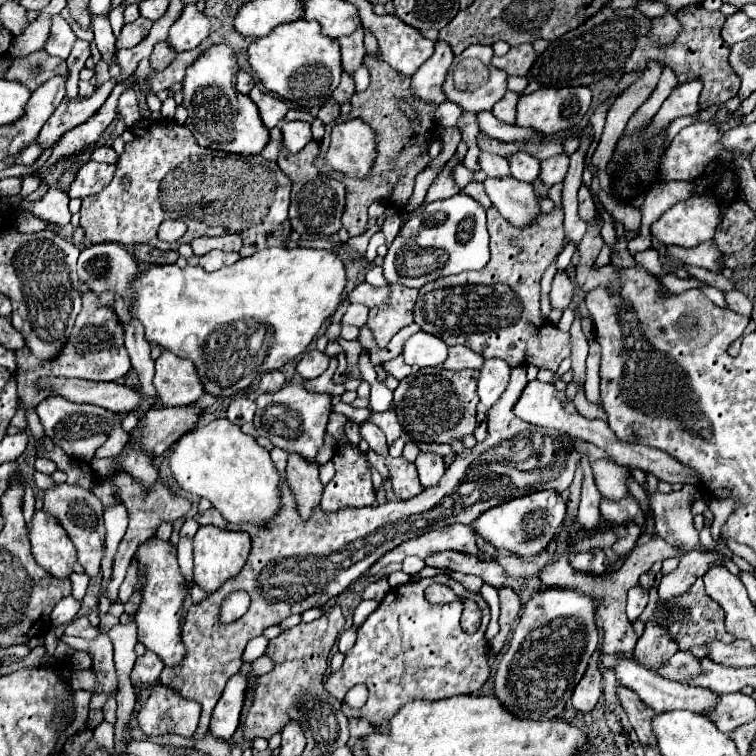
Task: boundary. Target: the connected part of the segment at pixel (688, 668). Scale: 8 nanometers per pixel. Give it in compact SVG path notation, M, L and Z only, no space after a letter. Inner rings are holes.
M676 652L674 658L670 658L668 662L668 668L662 670L660 676L670 678L674 682L686 682L690 674L698 674L698 658L688 652Z

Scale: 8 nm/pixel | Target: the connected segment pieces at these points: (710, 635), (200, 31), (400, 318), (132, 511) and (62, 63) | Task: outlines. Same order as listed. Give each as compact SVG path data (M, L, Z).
M698 578L688 588L686 594L670 598L666 604L660 604L660 606L658 606L658 602L660 602L660 598L658 598L658 590L654 586L654 588L650 588L650 602L646 606L646 612L640 616L640 620L642 622L650 622L652 618L658 620L662 626L666 626L668 634L678 642L680 650L688 650L696 644L706 644L706 642L712 642L712 640L720 640L720 642L726 642L726 644L736 640L724 628L724 610L704 592L702 578Z
M186 4L178 22L172 24L168 42L176 52L194 50L200 46L210 34L210 20L204 12L196 8L196 4Z
M390 284L390 296L384 304L370 308L368 314L368 328L374 334L374 340L378 348L386 348L390 338L404 326L412 324L412 308L416 302L418 290L402 286L402 284Z
M118 472L112 476L112 484L118 488L120 492L120 500L122 504L126 506L128 510L128 530L118 546L118 552L114 556L114 570L112 570L112 582L108 586L108 600L114 604L118 602L118 588L120 584L124 582L124 576L126 576L126 570L128 570L128 564L136 552L136 548L148 540L150 536L156 534L156 528L162 524L162 522L176 522L176 520L182 520L186 514L188 514L188 500L180 498L180 496L174 496L170 494L170 490L158 480L158 490L154 490L154 494L142 494L142 490L138 490L138 486L134 486L134 478L130 478L126 472Z
M38 50L26 60L16 58L6 78L18 78L18 82L26 82L30 90L36 90L42 82L50 80L56 74L66 74L66 60L52 58L44 50Z

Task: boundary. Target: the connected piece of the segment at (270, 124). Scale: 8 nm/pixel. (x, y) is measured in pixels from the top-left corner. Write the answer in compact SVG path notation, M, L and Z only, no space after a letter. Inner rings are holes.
M254 86L254 88L252 88L250 98L252 98L252 102L258 106L260 118L262 118L262 122L264 122L264 126L266 126L268 130L272 130L274 126L278 126L278 124L284 120L286 112L290 110L290 108L288 108L288 102L284 102L282 98L274 98L274 96L270 96L270 94L264 94L264 92L260 90L260 86Z

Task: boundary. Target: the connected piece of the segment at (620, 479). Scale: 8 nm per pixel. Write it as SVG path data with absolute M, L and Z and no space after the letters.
M596 460L596 462L592 462L592 470L594 470L596 484L598 484L598 490L600 490L602 498L618 500L618 498L628 494L626 478L630 474L628 474L626 468L618 466L618 464L612 464L608 460Z

